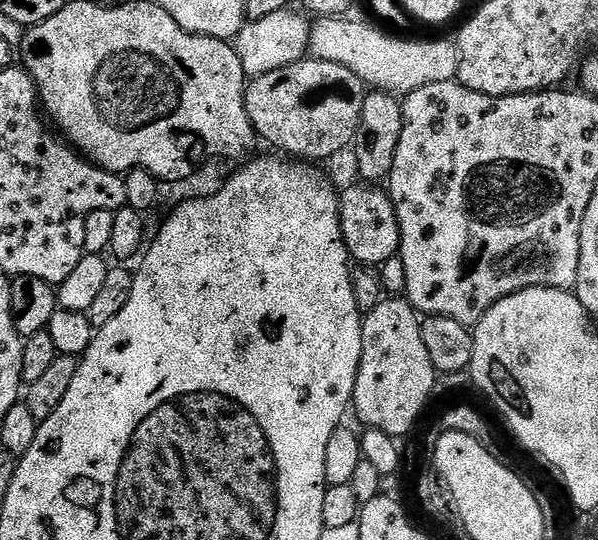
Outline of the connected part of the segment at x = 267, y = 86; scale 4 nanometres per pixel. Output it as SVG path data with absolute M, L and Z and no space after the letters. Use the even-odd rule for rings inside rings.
M304 58L252 79L246 90L246 112L256 135L280 153L322 162L354 143L366 95L367 87L360 77L344 65Z

